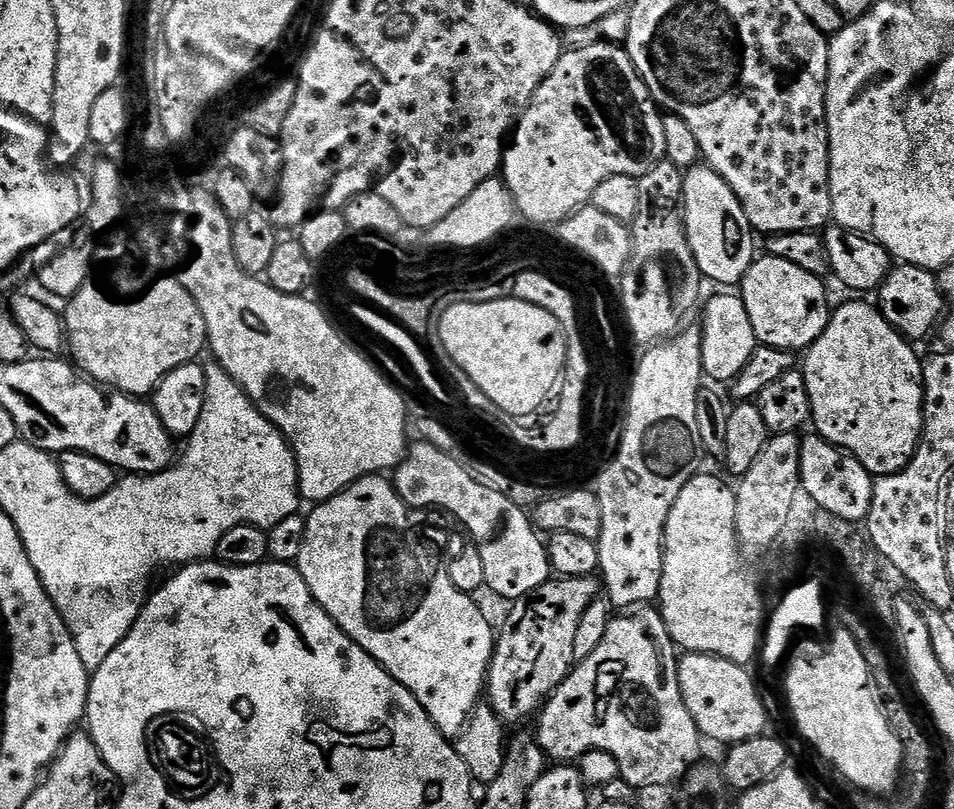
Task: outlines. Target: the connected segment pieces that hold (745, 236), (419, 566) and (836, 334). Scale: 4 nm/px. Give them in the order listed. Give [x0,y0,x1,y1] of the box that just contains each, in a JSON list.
[[682,162,758,286],[296,474,497,738],[802,298,924,478]]

